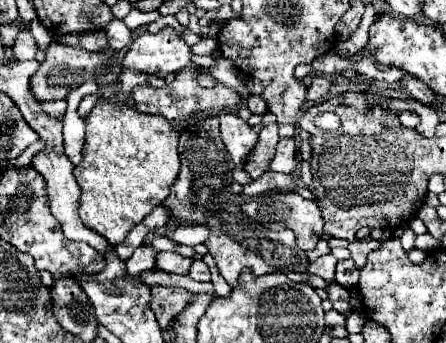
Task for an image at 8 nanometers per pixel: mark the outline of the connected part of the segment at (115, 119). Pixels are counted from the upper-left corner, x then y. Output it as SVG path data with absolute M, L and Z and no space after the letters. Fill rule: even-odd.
M96 102L94 110L86 116L88 142L84 148L84 160L74 168L76 182L80 186L78 216L90 230L102 234L110 244L120 244L126 234L152 212L154 206L166 200L170 186L180 170L178 156L178 130L164 116L148 116L136 112L124 102Z

